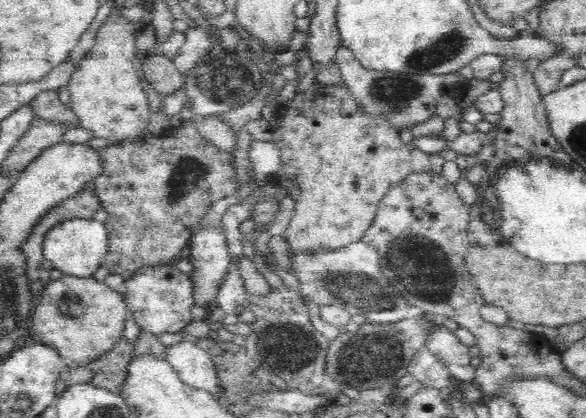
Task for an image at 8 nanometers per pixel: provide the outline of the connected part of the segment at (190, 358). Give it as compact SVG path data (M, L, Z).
M192 337L165 347L164 360L169 362L181 379L191 386L200 386L211 392L219 401L217 380L212 359L205 350L192 341Z

